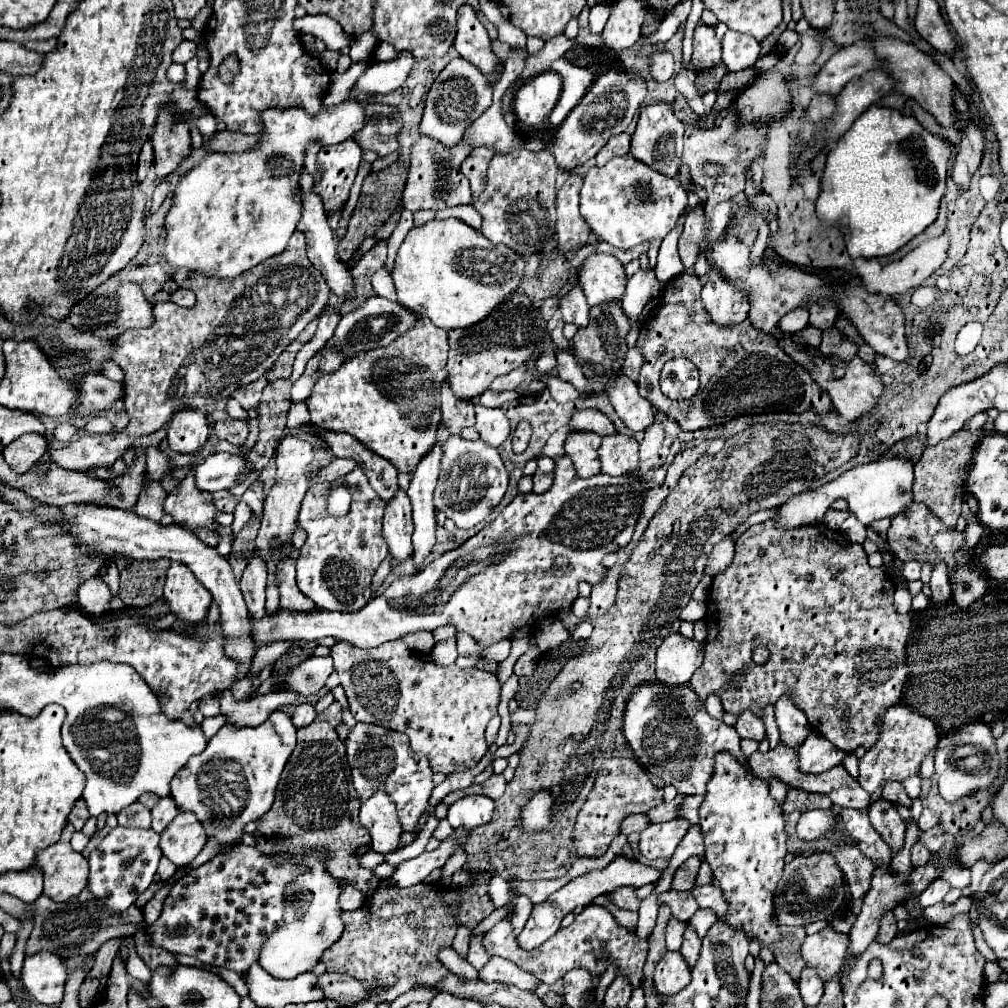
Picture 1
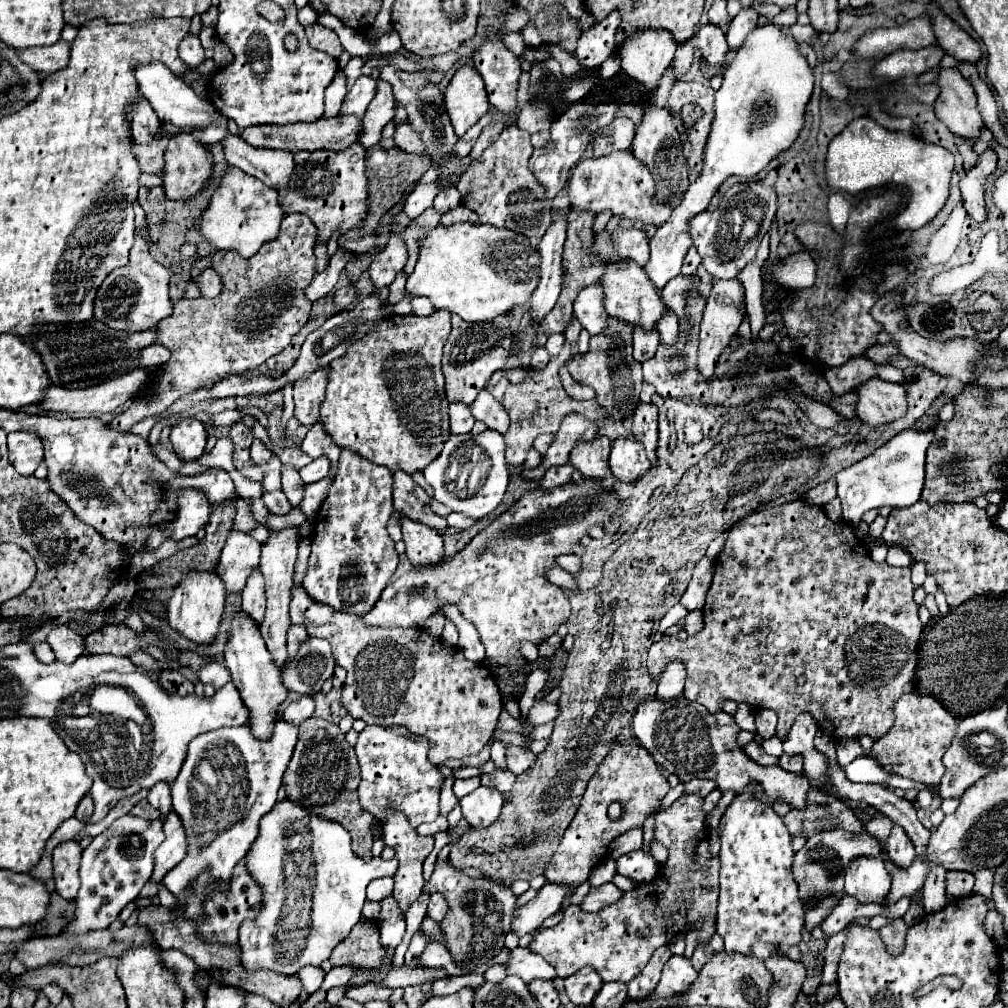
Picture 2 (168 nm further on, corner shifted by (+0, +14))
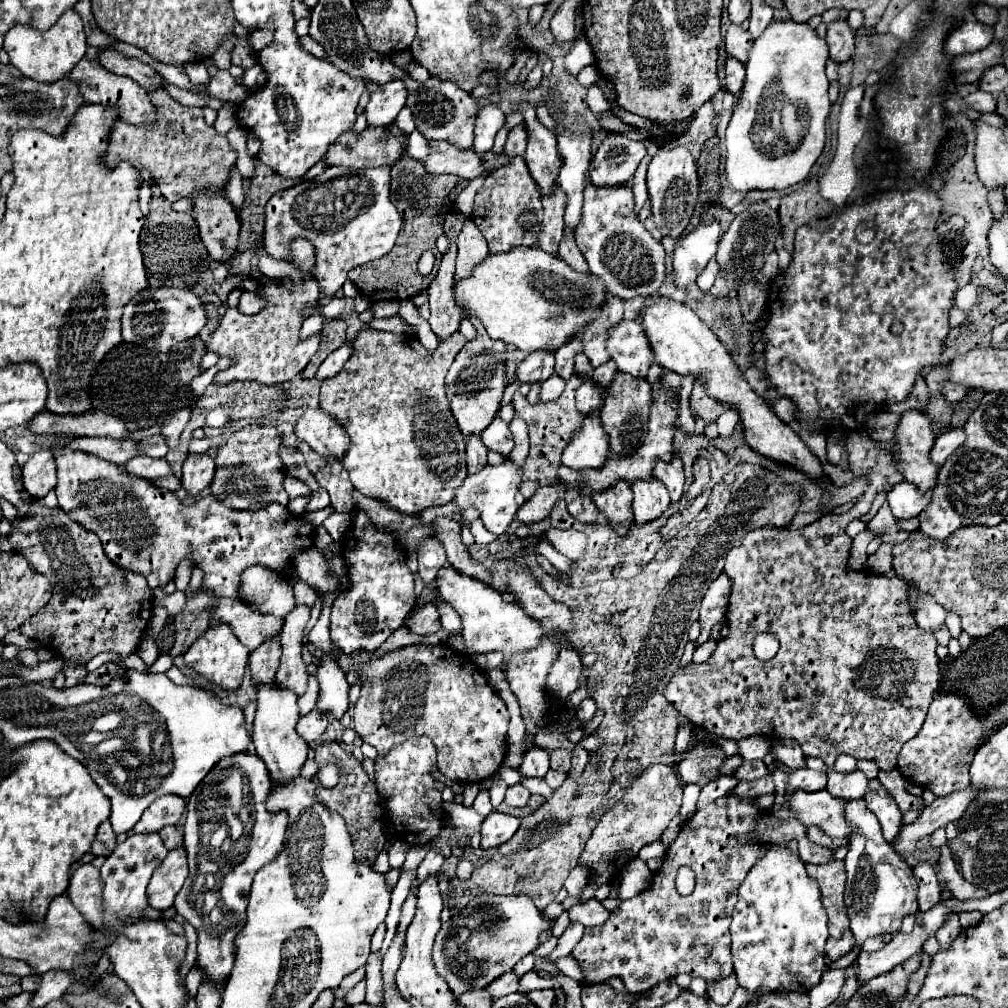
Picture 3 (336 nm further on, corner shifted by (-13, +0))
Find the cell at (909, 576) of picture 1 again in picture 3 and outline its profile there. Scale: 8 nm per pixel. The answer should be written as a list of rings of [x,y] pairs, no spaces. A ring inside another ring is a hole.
[[[923,599],[923,603],[917,603],[915,621],[925,631],[937,631],[937,629],[945,627],[945,609],[939,607],[937,603]]]

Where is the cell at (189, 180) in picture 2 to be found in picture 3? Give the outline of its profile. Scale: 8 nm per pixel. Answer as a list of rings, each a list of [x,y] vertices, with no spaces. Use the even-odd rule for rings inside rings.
[[[223,193],[217,195],[197,195],[195,199],[193,215],[199,223],[201,239],[211,255],[213,261],[229,265],[237,251],[237,239],[239,239],[239,215],[231,207],[231,203],[225,199]]]

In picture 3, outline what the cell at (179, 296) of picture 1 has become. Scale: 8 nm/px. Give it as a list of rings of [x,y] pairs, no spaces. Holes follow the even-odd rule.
[[[243,291],[241,301],[239,301],[239,311],[245,315],[257,315],[261,309],[267,307],[267,301],[263,301],[259,295]]]

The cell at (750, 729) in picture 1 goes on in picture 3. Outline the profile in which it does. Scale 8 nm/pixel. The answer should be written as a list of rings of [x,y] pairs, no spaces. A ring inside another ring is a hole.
[[[791,739],[773,741],[773,751],[775,751],[777,759],[781,763],[785,763],[789,769],[803,769],[805,767],[805,755],[795,741],[791,741]]]

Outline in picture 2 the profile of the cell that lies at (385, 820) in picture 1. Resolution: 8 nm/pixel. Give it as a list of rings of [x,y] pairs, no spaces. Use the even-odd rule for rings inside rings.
[[[386,807],[386,813],[382,817],[382,841],[384,845],[396,849],[396,857],[400,861],[400,867],[394,875],[394,899],[398,901],[402,911],[408,911],[408,907],[420,897],[422,887],[424,887],[424,875],[422,875],[422,863],[428,857],[428,853],[434,849],[434,839],[432,837],[420,837],[416,829],[410,825],[404,813],[400,813],[394,807]]]

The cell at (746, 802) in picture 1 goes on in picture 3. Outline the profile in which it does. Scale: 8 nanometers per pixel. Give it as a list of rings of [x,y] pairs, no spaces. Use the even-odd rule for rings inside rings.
[[[771,845],[767,855],[751,867],[739,887],[739,901],[731,919],[731,953],[739,987],[749,991],[749,1003],[757,1003],[765,993],[807,993],[821,981],[825,969],[827,913],[821,905],[821,893],[815,879],[805,873],[805,863],[793,855],[787,845]]]

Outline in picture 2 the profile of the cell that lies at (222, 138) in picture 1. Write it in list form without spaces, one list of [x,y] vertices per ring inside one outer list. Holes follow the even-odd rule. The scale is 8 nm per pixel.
[[[340,117],[334,119],[318,119],[314,123],[292,123],[292,125],[252,125],[240,131],[240,137],[254,147],[268,147],[268,149],[290,149],[290,151],[316,151],[316,149],[330,149],[342,151],[356,141],[360,133],[360,119],[358,117]]]

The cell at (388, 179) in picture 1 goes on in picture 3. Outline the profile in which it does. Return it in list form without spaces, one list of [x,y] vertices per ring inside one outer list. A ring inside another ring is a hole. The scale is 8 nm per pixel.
[[[405,155],[401,159],[401,163],[391,167],[391,181],[393,183],[407,183],[407,193],[419,193],[419,199],[397,203],[397,209],[399,209],[401,219],[403,219],[403,227],[399,231],[397,243],[391,249],[391,253],[387,253],[383,259],[379,259],[375,263],[355,267],[347,275],[349,281],[359,289],[359,293],[365,295],[365,299],[369,301],[367,311],[359,315],[359,319],[363,323],[369,323],[373,319],[373,311],[371,311],[373,303],[383,301],[383,299],[395,299],[395,301],[413,299],[415,295],[425,291],[431,285],[431,281],[435,279],[435,275],[439,271],[441,257],[437,259],[435,269],[429,275],[421,275],[417,271],[417,261],[425,251],[433,251],[435,255],[439,253],[435,243],[437,243],[437,237],[443,235],[443,223],[445,223],[445,215],[447,215],[447,211],[443,211],[443,205],[447,203],[451,189],[459,183],[459,177],[457,175],[431,175],[421,161],[415,161],[415,159]]]

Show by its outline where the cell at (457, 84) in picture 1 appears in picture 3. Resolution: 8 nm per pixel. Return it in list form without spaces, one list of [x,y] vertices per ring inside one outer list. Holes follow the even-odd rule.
[[[487,105],[481,107],[477,123],[475,123],[475,143],[473,151],[475,153],[487,153],[493,149],[493,141],[497,131],[503,127],[505,115],[497,105]]]

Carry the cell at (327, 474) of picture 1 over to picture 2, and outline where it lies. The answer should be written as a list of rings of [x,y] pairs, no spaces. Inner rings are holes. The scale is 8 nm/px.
[[[318,457],[314,459],[312,463],[308,463],[306,467],[300,469],[300,477],[304,483],[314,483],[314,481],[320,481],[326,477],[326,473],[330,471],[330,459],[328,457]]]

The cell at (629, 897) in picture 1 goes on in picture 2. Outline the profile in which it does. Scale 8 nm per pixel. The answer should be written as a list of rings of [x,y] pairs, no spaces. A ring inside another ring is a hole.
[[[608,881],[608,883],[600,885],[600,887],[592,887],[580,907],[584,911],[598,911],[598,909],[602,909],[606,905],[616,903],[620,897],[622,897],[622,891],[612,881]]]

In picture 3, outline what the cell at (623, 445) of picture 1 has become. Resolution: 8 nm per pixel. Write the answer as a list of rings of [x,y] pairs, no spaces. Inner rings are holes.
[[[649,479],[647,483],[635,483],[635,487],[631,489],[635,495],[633,511],[637,525],[645,525],[659,519],[671,503],[667,489],[663,487],[663,483],[657,483],[657,479]]]

